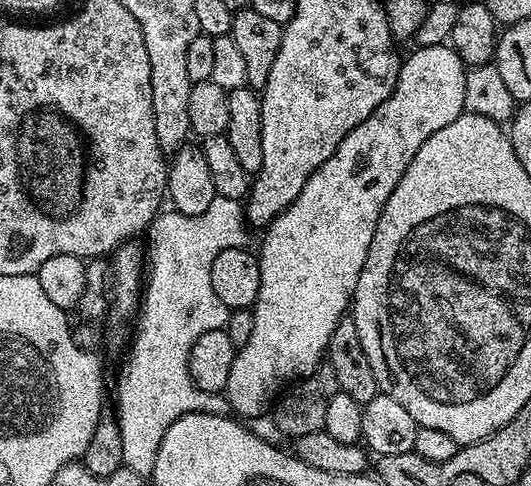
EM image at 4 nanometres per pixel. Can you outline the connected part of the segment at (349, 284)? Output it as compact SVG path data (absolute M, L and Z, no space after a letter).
M449 44L419 46L411 51L398 67L394 95L384 100L384 104L380 104L380 108L376 108L364 124L352 128L352 132L344 136L340 148L336 148L336 152L332 152L332 156L328 156L328 160L312 172L300 196L296 196L296 200L292 200L292 204L265 227L262 250L257 251L260 292L252 307L252 336L248 336L246 346L237 347L224 391L224 398L230 401L231 408L235 410L233 413L239 419L258 418L265 410L267 413L287 387L311 377L324 361L332 331L351 305L364 260L368 260L372 236L376 236L380 212L388 196L392 196L392 188L400 184L400 176L404 176L408 164L412 164L412 156L420 152L420 144L424 144L428 136L440 132L440 128L452 124L452 120L459 118L466 109L464 88L467 67L454 47Z

